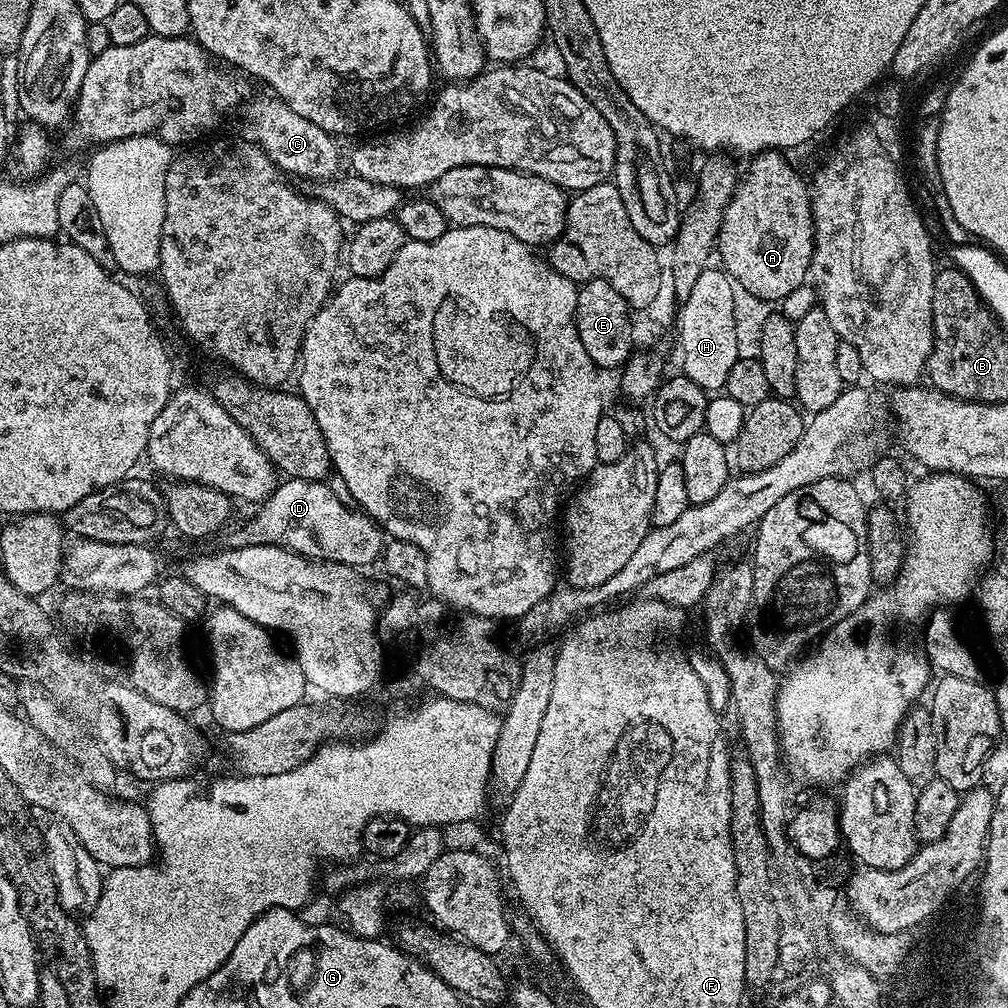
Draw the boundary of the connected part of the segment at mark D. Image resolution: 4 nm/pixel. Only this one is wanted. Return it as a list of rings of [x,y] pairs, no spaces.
[[[285,479],[257,511],[258,518],[242,528],[247,545],[278,545],[308,559],[355,568],[377,561],[383,553],[386,538],[379,524],[367,513],[343,504],[323,481]]]

